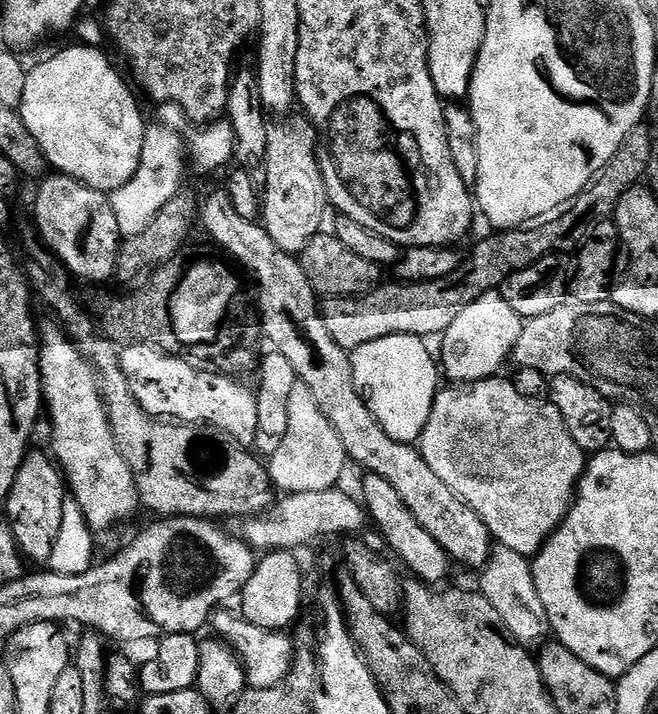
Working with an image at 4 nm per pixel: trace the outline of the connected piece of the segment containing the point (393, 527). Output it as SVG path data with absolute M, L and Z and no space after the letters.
M371 474L363 478L365 480L360 484L359 495L362 497L362 503L371 523L372 520L376 523L377 530L384 535L385 542L392 547L391 555L397 561L400 559L412 571L409 573L415 579L422 580L425 584L439 585L441 583L439 580L444 580L448 576L450 557L446 554L446 550L442 550L442 546L438 546L438 542L430 538L430 534L422 530L422 526L418 526L414 514L410 514L410 506L406 506L406 502L398 498L398 490L394 490L394 486L386 482L386 478L378 478Z

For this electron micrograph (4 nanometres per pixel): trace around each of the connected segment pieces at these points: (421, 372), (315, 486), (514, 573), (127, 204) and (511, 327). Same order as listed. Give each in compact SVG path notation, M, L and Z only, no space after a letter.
M391 336L390 338L378 338L378 342L366 342L358 346L356 352L351 353L356 389L363 396L370 414L374 414L382 430L386 430L386 434L390 434L392 440L403 444L415 445L419 441L432 413L436 393L441 387L442 372L438 367L437 357L433 349L431 352L424 344L427 343L419 336Z
M299 382L290 393L288 421L282 446L278 446L266 464L273 489L291 494L337 487L346 465L342 438L338 438L338 430L330 426L326 414L320 412L320 407L314 402L314 394L310 394L306 385Z
M496 544L479 576L478 591L487 598L490 606L494 606L494 610L498 610L498 618L502 618L506 630L516 643L533 646L549 639L546 606L542 606L542 598L538 598L538 586L534 586L532 560L529 557L518 554L518 550L510 550L510 546L505 544Z
M160 124L156 128L156 146L145 144L142 158L134 178L126 182L126 186L117 188L111 193L114 218L118 218L118 230L121 237L127 238L134 234L142 234L150 222L173 198L181 195L180 183L184 180L184 144L178 133L173 132L168 124Z
M499 291L482 294L482 298L470 302L470 306L466 306L466 310L462 310L462 314L458 314L458 318L454 318L454 322L450 322L450 326L442 333L442 339L439 341L441 344L440 352L438 348L438 360L442 365L443 375L447 379L449 376L452 379L449 381L460 386L471 386L480 380L499 377L501 375L500 367L512 360L512 352L516 348L524 326L525 321L511 308L510 302L504 300Z

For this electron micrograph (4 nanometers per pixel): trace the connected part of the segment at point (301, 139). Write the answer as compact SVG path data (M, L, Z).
M291 120L273 123L268 130L262 223L283 252L299 254L315 236L321 235L324 211L329 211L330 205L320 169L317 125L308 120Z

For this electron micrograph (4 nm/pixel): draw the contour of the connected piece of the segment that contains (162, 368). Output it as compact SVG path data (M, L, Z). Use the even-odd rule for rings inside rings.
M129 344L121 351L122 374L134 390L134 398L151 416L182 424L216 428L237 444L252 446L258 434L256 392L240 384L239 379L215 370L201 370L195 363L179 356L165 356L151 344Z

